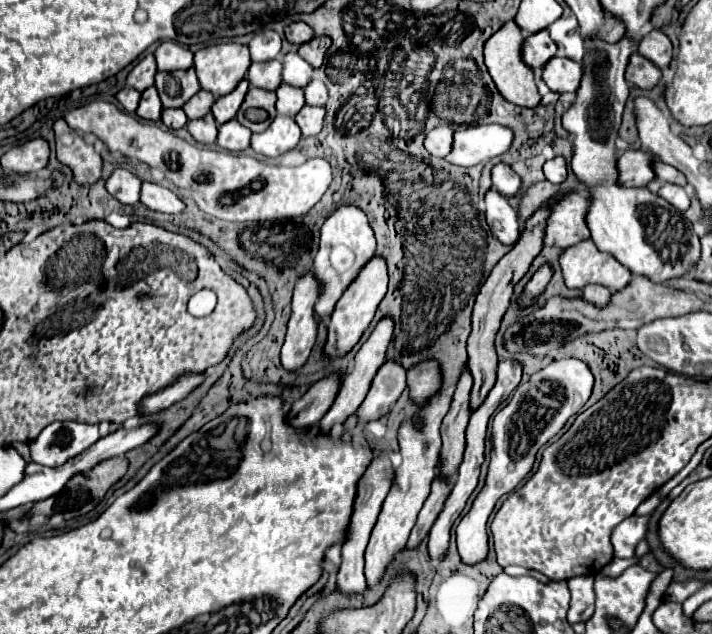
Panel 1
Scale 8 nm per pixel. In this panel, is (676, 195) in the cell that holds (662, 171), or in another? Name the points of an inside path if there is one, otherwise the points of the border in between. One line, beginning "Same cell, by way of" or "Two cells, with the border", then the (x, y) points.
Two cells, with the border (664, 183), (678, 184), (679, 186), (687, 187)

